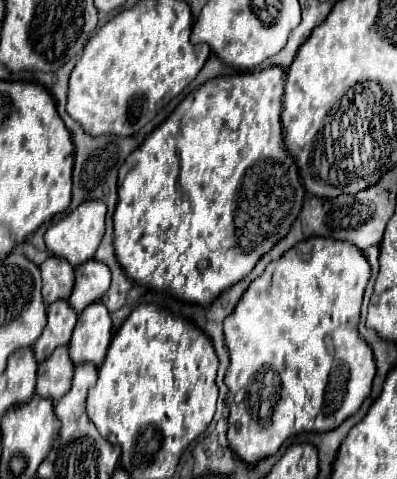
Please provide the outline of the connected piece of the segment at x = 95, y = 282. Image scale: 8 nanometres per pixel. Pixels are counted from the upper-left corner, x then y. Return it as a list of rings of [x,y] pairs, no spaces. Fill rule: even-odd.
[[[89,260],[77,266],[75,276],[77,276],[75,288],[73,294],[69,296],[69,304],[79,314],[85,306],[103,298],[103,294],[111,284],[111,278],[109,278],[109,268],[97,260]]]

